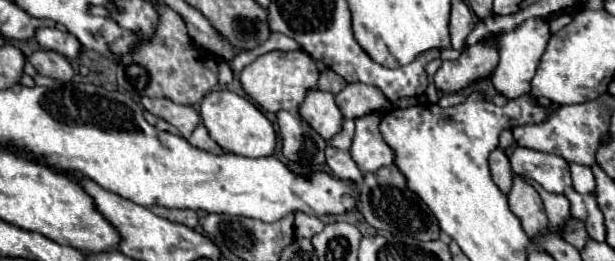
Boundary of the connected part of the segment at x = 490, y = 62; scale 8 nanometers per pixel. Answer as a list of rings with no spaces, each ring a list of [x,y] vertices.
[[[487,38],[485,42],[479,42],[479,44],[471,46],[467,52],[463,52],[459,60],[445,60],[445,62],[441,64],[441,68],[437,70],[437,74],[435,74],[435,86],[437,86],[443,94],[459,92],[459,90],[463,90],[465,86],[469,86],[473,80],[489,76],[495,66],[497,66],[497,48],[493,46],[493,38]]]

